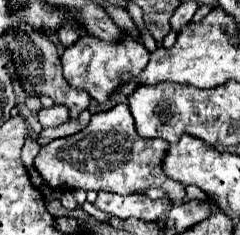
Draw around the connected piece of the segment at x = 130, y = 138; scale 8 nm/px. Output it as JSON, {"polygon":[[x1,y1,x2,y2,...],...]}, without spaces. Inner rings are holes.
{"polygon":[[118,104,108,112,94,114,84,130,42,146,34,168,54,190,72,192,82,188,114,194,146,194,152,200,168,198,172,204,180,204,186,200,186,188,164,174,162,158,166,156,166,150,168,144,164,140,142,138,134,128,128,106]]}

